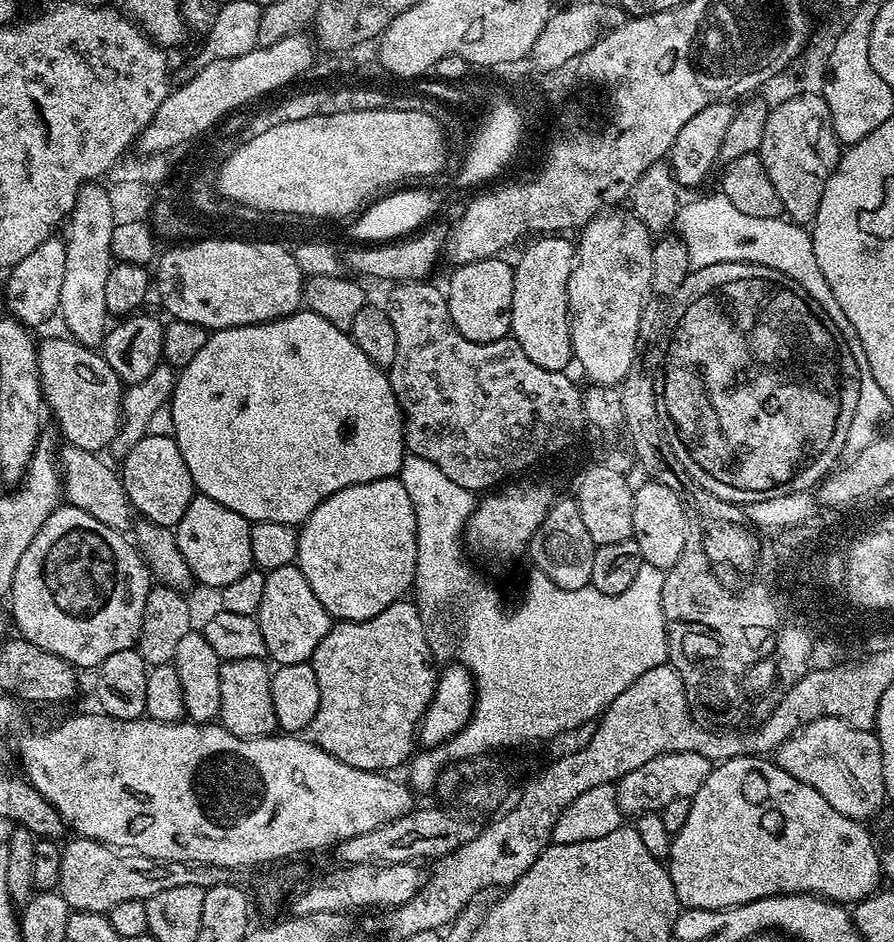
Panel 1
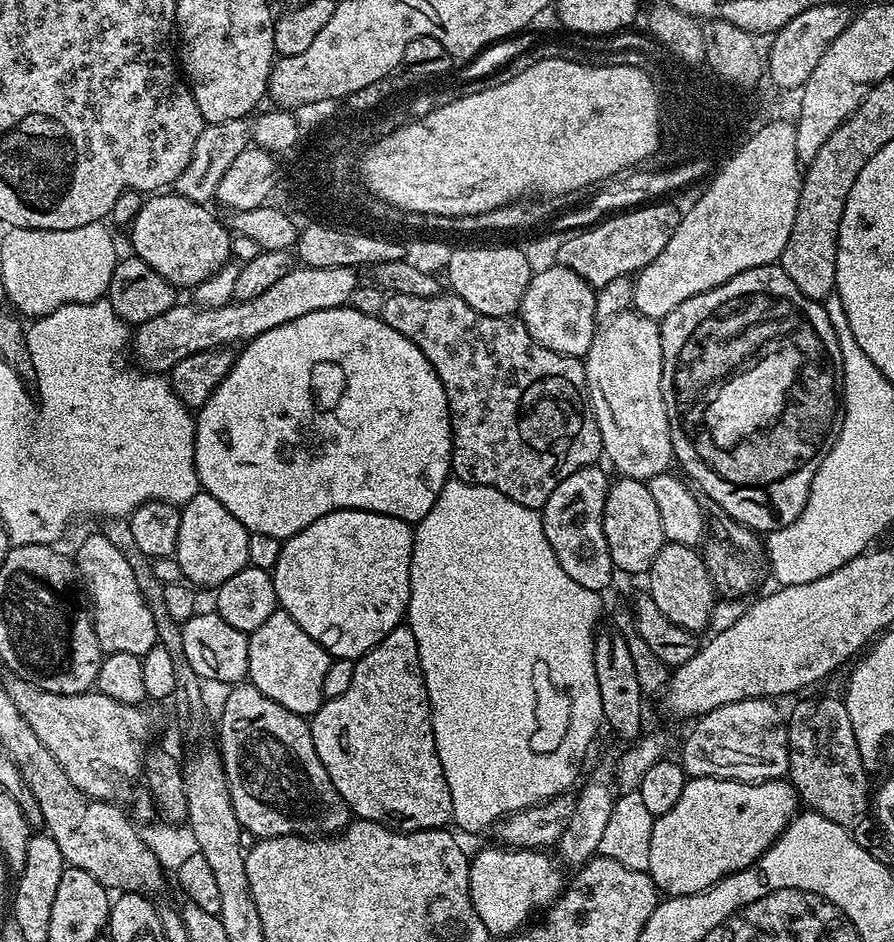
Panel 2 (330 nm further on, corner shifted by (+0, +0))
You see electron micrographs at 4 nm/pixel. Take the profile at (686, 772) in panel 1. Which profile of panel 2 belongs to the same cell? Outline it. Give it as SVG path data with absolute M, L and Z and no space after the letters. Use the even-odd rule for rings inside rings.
M771 699L743 700L742 702L730 702L726 706L718 706L718 710L710 710L705 716L699 717L692 728L692 733L684 740L684 753L678 756L681 764L684 765L684 773L689 778L706 778L716 776L719 780L741 780L743 784L761 784L763 780L779 780L788 775L788 725L785 717L780 717L780 712L775 708Z

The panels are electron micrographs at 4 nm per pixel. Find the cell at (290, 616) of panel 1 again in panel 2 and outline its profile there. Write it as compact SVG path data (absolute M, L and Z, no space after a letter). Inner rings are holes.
M282 610L270 614L248 637L247 679L266 698L274 698L278 706L305 718L311 718L325 701L322 682L326 682L326 670L332 661L328 651Z

